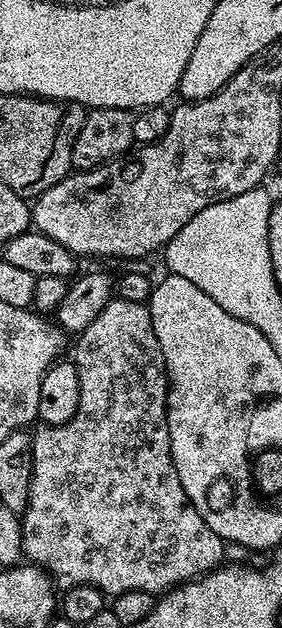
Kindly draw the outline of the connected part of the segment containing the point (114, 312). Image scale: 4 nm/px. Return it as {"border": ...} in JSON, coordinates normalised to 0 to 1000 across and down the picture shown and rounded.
{"border":[[[394,475],[383,486],[273,535],[277,548],[262,553],[259,578],[277,583],[284,600],[284,645],[270,651],[270,664],[209,680],[138,678],[138,686],[117,688],[113,697],[113,772],[106,774],[106,804],[78,815],[78,874],[89,889],[110,898],[131,900],[191,924],[209,936],[245,938],[270,933],[326,933],[362,941],[376,951],[401,951],[457,941],[521,941],[528,947],[557,949],[585,944],[635,928],[699,925],[709,917],[738,916],[791,895],[787,871],[794,861],[695,817],[695,811],[667,798],[667,785],[652,785],[652,772],[638,772],[638,760],[624,753],[624,740],[610,734],[603,691],[589,669],[589,624],[596,605],[589,600],[589,576],[567,556],[567,543],[553,543],[553,530],[539,524],[539,505],[518,482],[440,479]]]}

